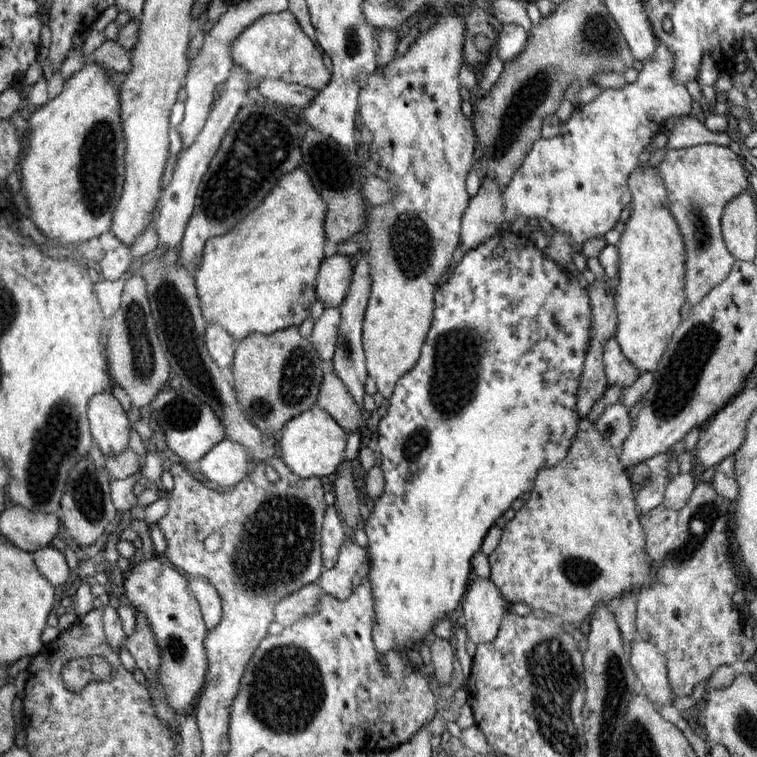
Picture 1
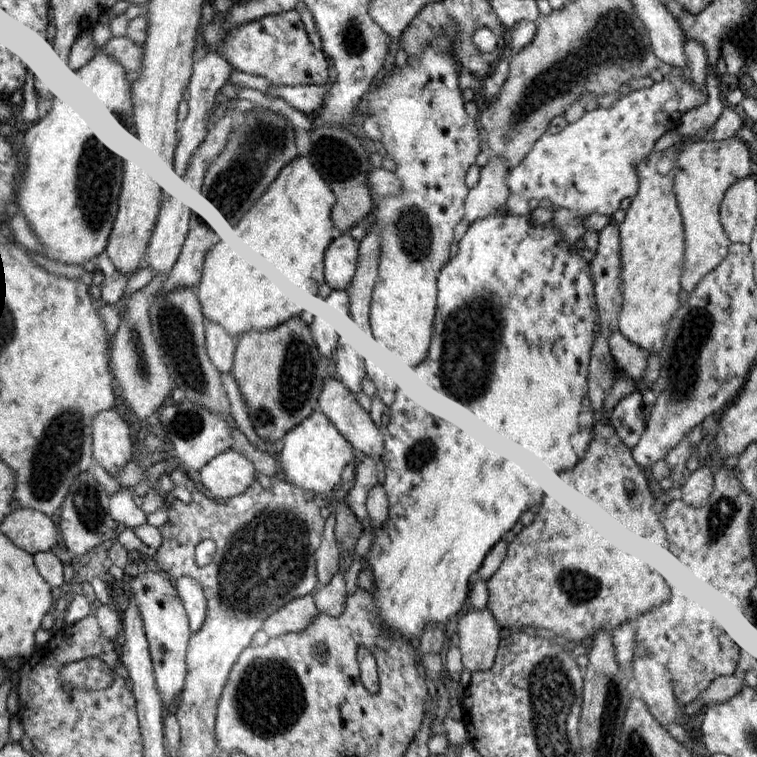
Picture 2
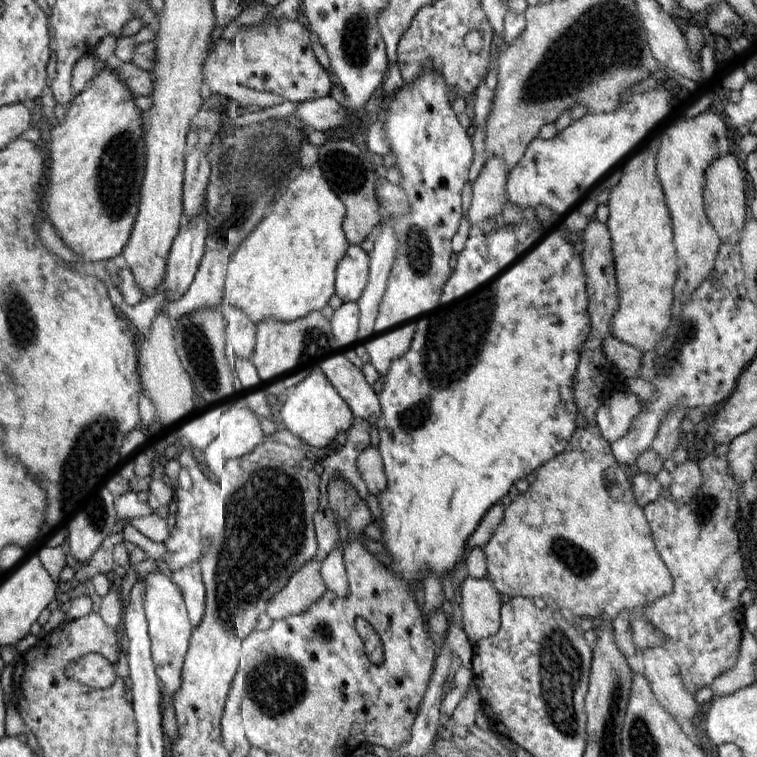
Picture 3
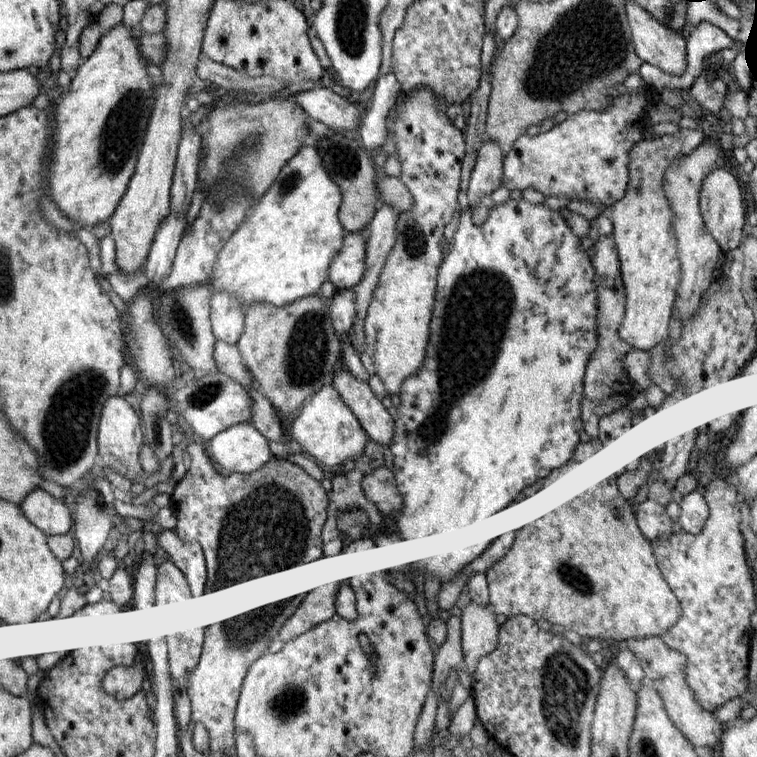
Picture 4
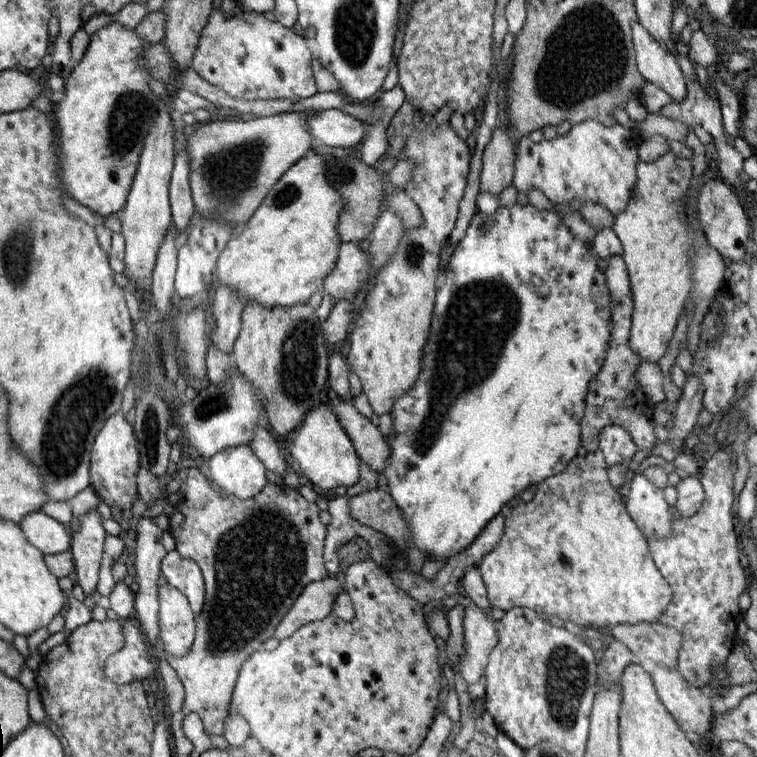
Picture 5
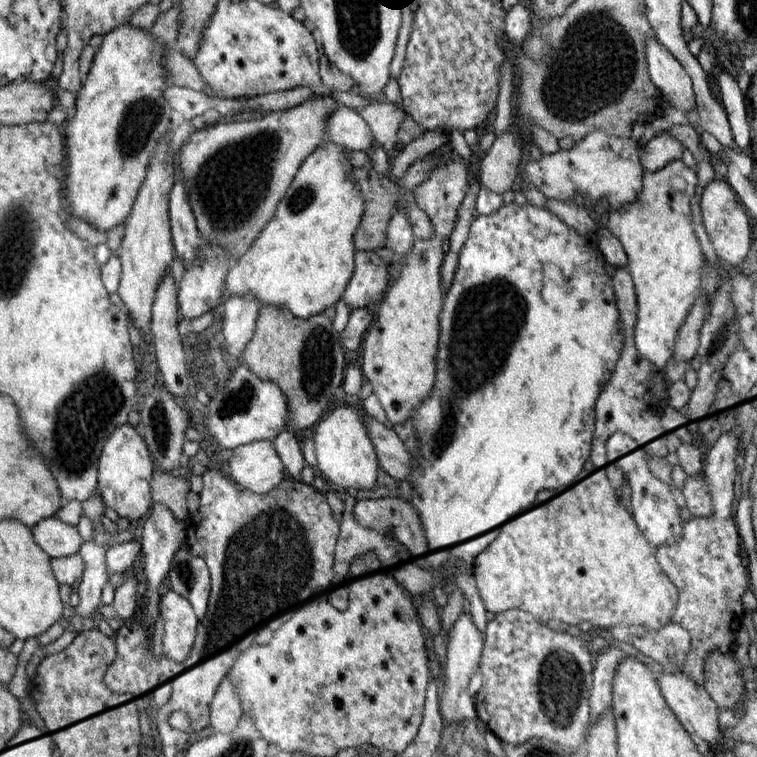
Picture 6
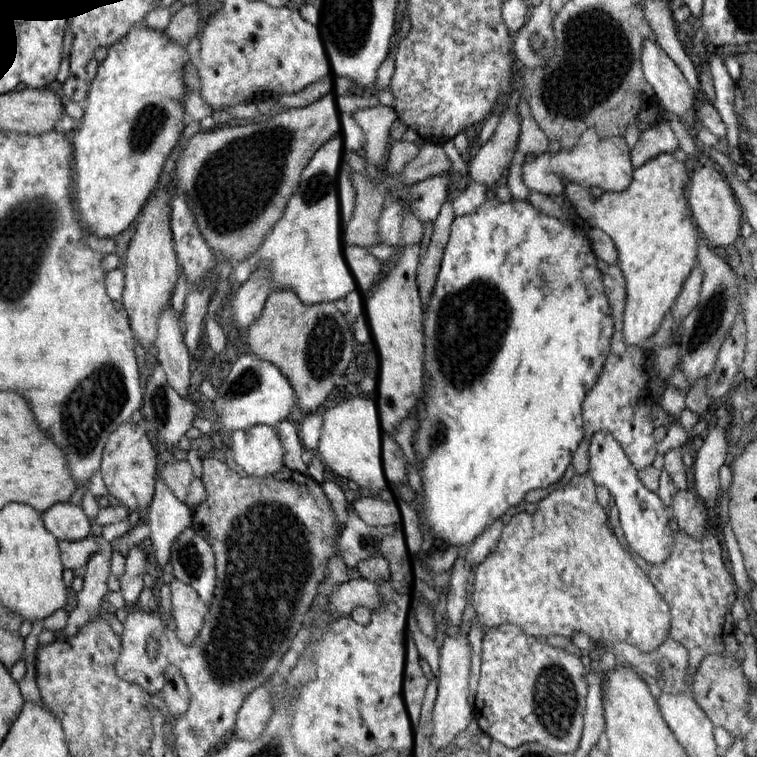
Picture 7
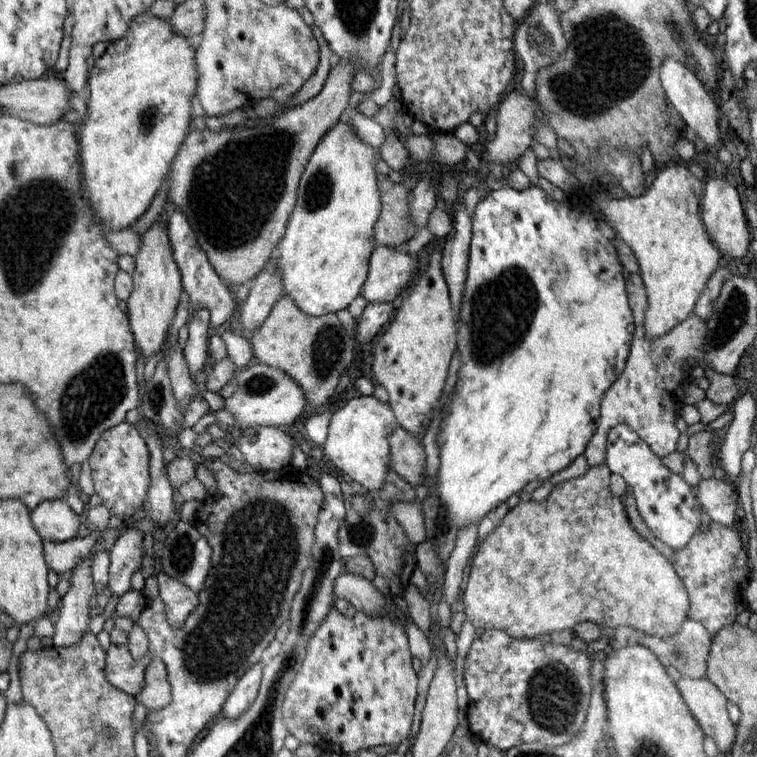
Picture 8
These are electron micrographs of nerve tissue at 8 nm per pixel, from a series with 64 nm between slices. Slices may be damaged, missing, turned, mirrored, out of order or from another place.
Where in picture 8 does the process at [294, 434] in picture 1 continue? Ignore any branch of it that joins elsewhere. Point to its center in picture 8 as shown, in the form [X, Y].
[357, 444]

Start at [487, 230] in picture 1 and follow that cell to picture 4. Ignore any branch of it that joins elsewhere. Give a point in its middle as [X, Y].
[487, 174]

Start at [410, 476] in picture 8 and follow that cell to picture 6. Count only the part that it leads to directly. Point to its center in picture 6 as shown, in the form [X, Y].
[393, 455]

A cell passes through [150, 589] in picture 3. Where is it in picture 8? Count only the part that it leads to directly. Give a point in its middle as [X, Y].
[180, 601]

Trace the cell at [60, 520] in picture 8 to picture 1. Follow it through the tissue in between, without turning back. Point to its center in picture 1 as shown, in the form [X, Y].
[33, 531]

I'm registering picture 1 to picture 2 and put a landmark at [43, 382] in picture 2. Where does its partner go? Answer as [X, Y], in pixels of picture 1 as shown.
[44, 364]

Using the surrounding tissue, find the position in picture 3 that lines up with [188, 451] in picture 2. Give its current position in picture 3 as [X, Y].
[190, 433]

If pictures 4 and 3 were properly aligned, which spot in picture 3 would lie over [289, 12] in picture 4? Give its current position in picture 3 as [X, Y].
[294, 27]

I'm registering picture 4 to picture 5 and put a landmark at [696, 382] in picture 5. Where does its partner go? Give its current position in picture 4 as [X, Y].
[690, 371]

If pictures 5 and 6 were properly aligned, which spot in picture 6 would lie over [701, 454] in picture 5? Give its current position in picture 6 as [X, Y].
[701, 447]

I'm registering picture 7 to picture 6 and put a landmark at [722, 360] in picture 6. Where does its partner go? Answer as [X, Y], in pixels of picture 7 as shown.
[705, 348]

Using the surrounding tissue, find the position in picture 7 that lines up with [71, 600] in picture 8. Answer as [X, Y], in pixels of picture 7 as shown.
[86, 596]

